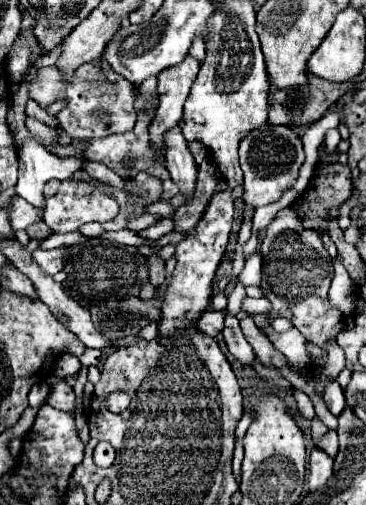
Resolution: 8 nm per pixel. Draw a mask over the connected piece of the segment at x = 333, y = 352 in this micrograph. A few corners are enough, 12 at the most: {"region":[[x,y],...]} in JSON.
{"region":[[336,338],[324,344],[328,352],[326,374],[336,378],[344,368],[344,350]]}

